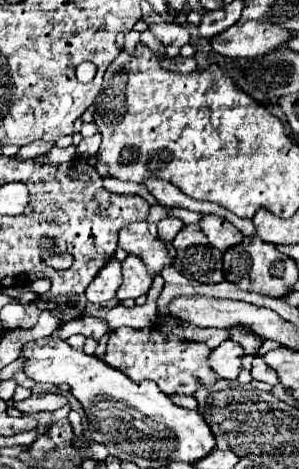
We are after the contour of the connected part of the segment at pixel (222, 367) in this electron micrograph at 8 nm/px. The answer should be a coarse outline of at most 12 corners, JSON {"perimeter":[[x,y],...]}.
{"perimeter":[[224,341],[208,355],[208,365],[222,379],[242,371],[242,347]]}

